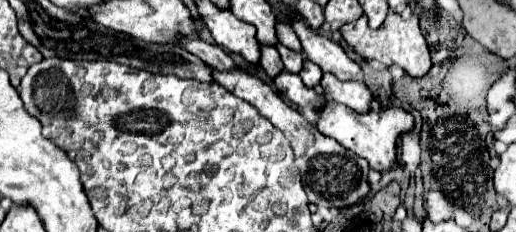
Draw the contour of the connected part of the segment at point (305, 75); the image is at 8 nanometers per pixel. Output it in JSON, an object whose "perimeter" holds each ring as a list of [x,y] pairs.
{"perimeter":[[[309,59],[303,63],[303,69],[301,69],[301,73],[299,73],[299,77],[303,79],[303,83],[307,85],[307,87],[315,87],[315,85],[319,85],[319,79],[321,79],[321,69],[315,65],[315,63],[311,63]]]}

